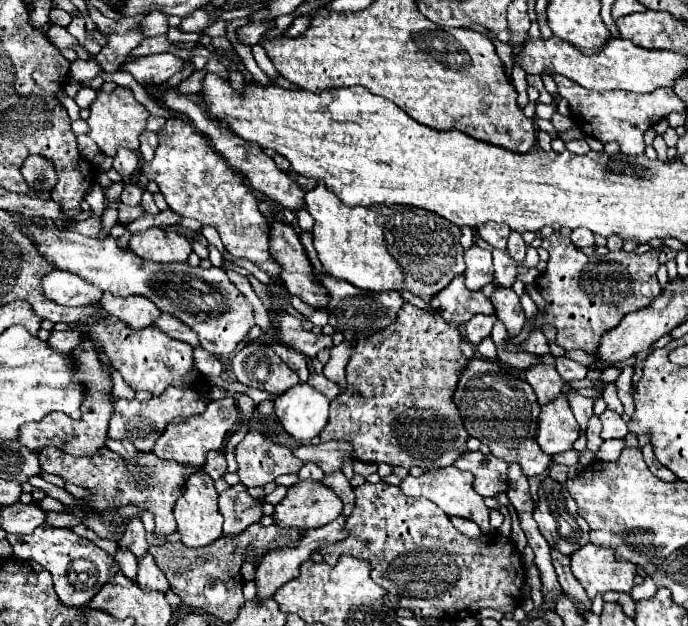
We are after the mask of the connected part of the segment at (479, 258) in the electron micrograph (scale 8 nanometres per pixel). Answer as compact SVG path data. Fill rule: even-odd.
M476 244L466 250L466 288L468 290L482 290L486 284L494 280L494 268L492 268L492 254L488 250L478 248Z

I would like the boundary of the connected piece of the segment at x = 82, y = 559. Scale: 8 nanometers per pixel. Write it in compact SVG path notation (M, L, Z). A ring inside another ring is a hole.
M38 526L28 536L6 536L10 542L14 556L20 560L32 560L44 566L54 578L54 590L62 604L66 606L84 606L88 604L96 592L106 584L116 572L120 572L120 564L108 552L92 544L90 540L74 534L70 528L52 528L52 526Z

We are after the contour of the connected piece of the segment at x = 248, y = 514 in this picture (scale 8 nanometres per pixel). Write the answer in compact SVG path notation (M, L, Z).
M228 490L220 494L220 512L224 514L224 534L236 536L262 518L262 504L246 492Z

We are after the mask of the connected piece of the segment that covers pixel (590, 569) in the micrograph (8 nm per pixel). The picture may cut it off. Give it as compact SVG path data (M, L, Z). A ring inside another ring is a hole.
M586 544L578 552L574 552L570 566L572 566L572 574L576 576L576 580L582 584L582 588L592 600L596 594L604 594L604 592L630 592L634 586L634 578L636 578L634 564L626 560L616 560L612 548L594 546L594 544Z

